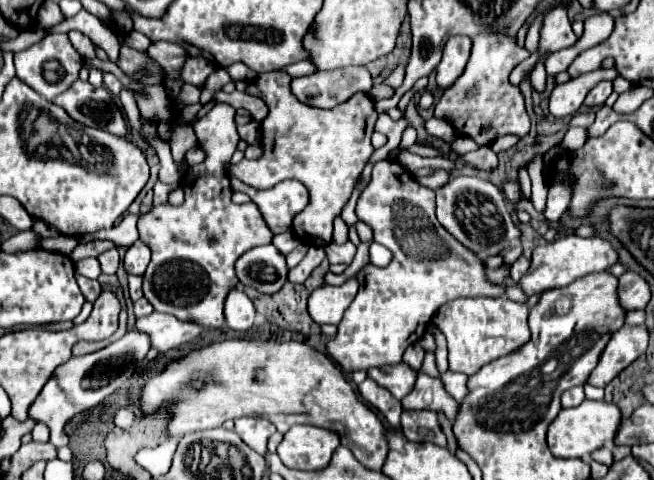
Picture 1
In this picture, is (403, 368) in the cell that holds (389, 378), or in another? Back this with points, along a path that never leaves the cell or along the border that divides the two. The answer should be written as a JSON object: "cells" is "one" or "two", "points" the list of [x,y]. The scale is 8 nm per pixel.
{"cells":"one","points":[[397,376]]}

